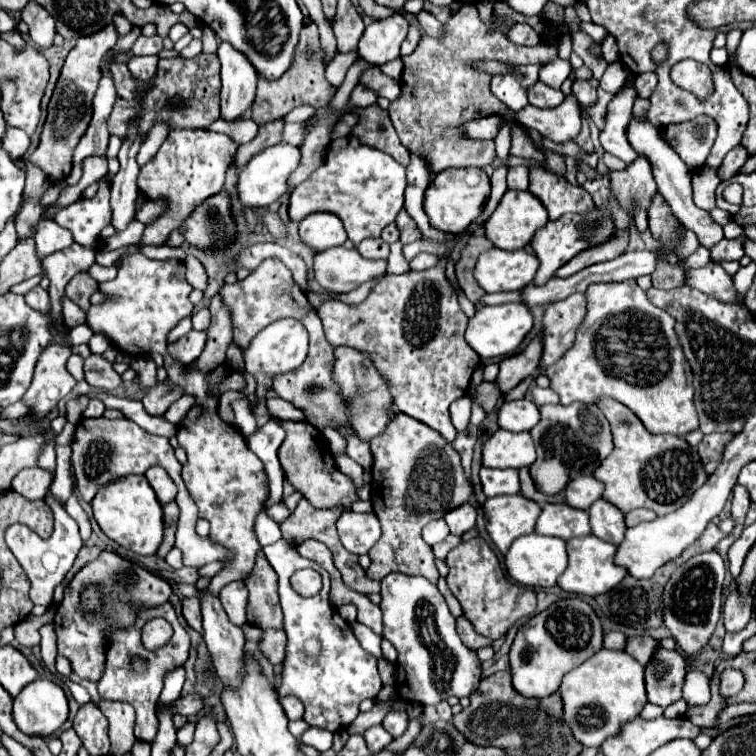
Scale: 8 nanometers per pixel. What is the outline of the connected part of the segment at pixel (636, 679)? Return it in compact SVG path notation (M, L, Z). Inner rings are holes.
M601 648L581 666L565 674L559 692L563 696L565 722L571 726L573 736L583 746L599 748L607 738L617 736L623 724L637 718L647 704L645 668L623 650Z

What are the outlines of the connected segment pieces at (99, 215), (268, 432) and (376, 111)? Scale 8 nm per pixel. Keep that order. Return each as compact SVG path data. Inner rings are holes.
M99 180L99 192L95 198L77 200L75 204L63 208L55 214L55 222L61 228L67 228L73 234L77 244L93 246L99 244L99 234L105 226L109 226L111 206L109 206L109 180Z
M271 416L263 428L259 428L251 438L247 438L249 448L261 458L261 462L265 464L265 470L269 474L271 492L273 492L273 496L269 498L269 504L279 502L281 494L283 494L283 470L277 460L277 450L285 438L285 430L281 428L279 422L281 422L279 418Z
M373 104L367 108L353 108L351 112L359 118L351 134L359 138L361 144L367 144L371 148L391 154L403 166L409 164L409 152L399 142L399 136L391 124L387 110L381 110L377 104Z

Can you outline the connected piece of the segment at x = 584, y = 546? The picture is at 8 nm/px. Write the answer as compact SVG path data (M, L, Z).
M593 534L569 540L567 542L567 552L569 552L569 566L559 576L559 582L557 582L565 592L583 594L583 596L599 596L599 594L605 594L605 592L613 590L627 576L627 570L613 562L617 546L611 544L611 542L599 540Z

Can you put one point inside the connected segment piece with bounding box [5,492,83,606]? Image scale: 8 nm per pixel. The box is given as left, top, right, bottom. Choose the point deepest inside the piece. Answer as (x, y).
(46, 561)

